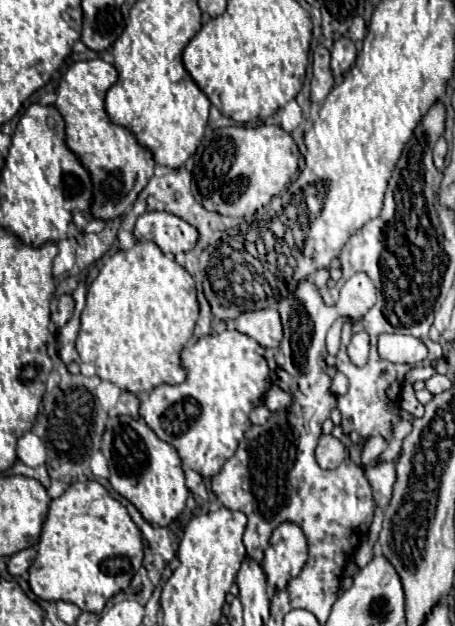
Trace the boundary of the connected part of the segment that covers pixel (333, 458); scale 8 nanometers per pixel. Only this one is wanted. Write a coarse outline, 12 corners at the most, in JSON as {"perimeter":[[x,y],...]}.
{"perimeter":[[334,435],[318,439],[316,461],[336,469],[346,459],[346,447]]}

